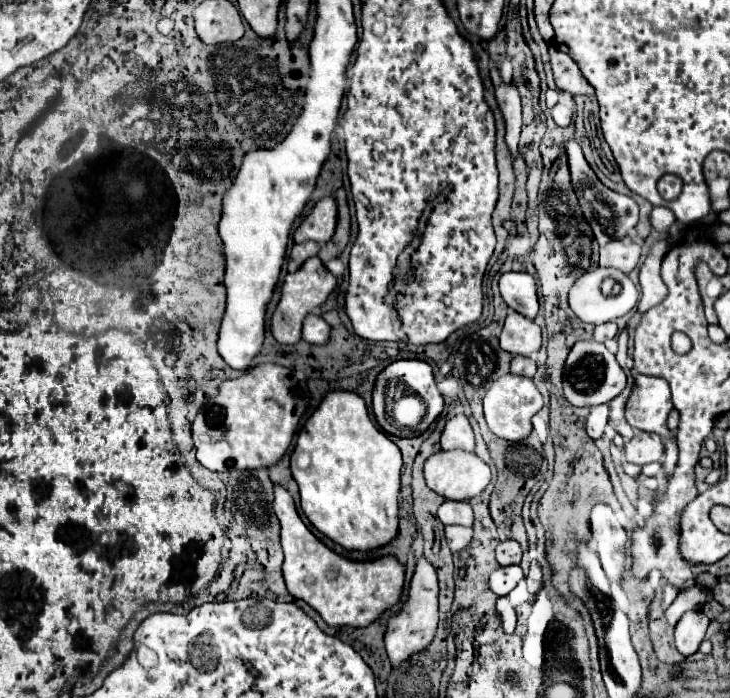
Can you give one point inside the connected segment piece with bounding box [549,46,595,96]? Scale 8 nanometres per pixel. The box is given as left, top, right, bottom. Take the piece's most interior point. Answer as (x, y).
(568, 77)

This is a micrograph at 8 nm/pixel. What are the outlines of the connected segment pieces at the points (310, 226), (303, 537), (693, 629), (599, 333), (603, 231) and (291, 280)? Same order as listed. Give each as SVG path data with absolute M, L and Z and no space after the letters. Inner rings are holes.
M321 198L299 224L299 228L293 234L293 240L297 244L317 240L323 246L333 238L335 226L337 226L337 204L333 198Z
M275 484L273 510L281 522L281 546L285 552L283 578L287 590L293 598L303 600L317 610L329 626L369 626L387 608L399 602L405 576L403 564L395 556L357 562L333 552L303 524L291 494L279 484Z
M689 610L683 614L679 624L675 626L675 646L683 656L691 656L697 652L699 644L705 638L705 630L709 626L709 618L701 610Z
M603 324L603 326L597 326L597 328L595 328L593 338L595 338L595 340L599 340L599 342L605 342L605 340L613 338L615 334L617 334L617 326L611 330L611 324Z
M575 140L567 142L567 154L569 154L571 180L573 180L581 210L583 210L585 218L589 220L599 246L605 246L611 240L621 240L639 222L639 204L633 198L617 194L617 192L609 190L607 186L603 186L599 182L599 178L595 176L595 172L589 168L589 164L587 164L587 160L585 160L585 156L583 156L583 152Z
M313 256L309 260L305 260L305 264L293 272L285 276L285 282L281 286L281 298L277 302L277 308L271 316L271 334L279 344L295 344L301 340L301 324L303 318L309 312L321 314L321 304L327 300L327 296L333 292L337 280L335 276L323 266L323 262Z

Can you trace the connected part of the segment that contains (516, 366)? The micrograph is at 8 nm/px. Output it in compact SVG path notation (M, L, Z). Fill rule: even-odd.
M513 356L513 360L511 360L511 372L513 372L513 374L533 378L533 376L535 376L535 370L537 370L537 364L535 364L533 358Z

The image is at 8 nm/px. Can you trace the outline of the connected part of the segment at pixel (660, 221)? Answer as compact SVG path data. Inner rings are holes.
M653 208L650 215L650 222L657 231L665 231L676 221L673 212L669 212L667 208Z

